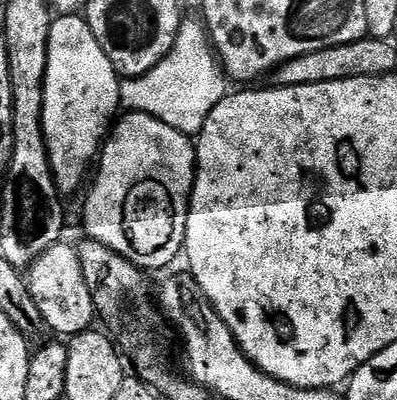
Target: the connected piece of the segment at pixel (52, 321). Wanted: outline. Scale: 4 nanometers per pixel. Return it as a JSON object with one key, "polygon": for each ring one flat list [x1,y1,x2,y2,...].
{"polygon":[[58,243,53,245,27,270,27,280,31,299,39,306,39,315,43,315,46,330,54,329,62,338,74,337,94,328,97,309,93,306,91,291,87,291,87,279,83,279,83,267,79,263,79,255,71,244]]}

